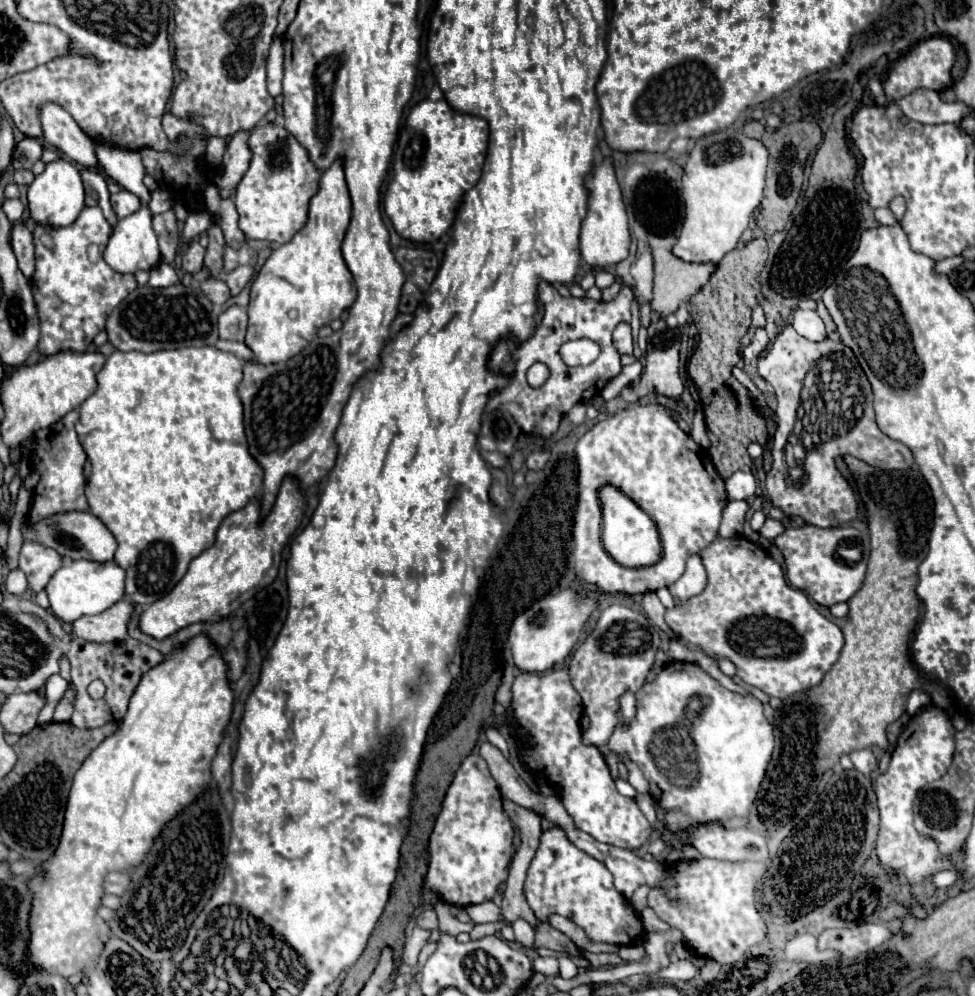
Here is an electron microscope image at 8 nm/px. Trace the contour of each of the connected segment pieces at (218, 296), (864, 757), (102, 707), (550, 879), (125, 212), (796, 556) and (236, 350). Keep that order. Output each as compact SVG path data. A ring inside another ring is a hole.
M208 278L208 280L200 282L200 290L204 292L204 296L206 296L212 304L224 304L224 302L230 298L228 286L224 284L224 280Z
M856 750L856 752L852 752L850 754L850 760L852 760L852 764L854 764L854 768L858 770L858 772L862 772L862 774L872 774L874 770L876 770L876 758L874 758L874 754L872 754L872 750Z
M130 637L122 642L112 642L112 644L92 644L80 638L72 638L66 650L66 656L72 666L70 686L76 688L74 714L70 718L70 722L76 728L100 728L108 722L120 724L122 718L126 716L130 696L134 694L142 674L146 674L150 668L164 662L164 656L158 650L146 644L140 644L139 641ZM96 678L100 678L106 684L106 696L100 700L88 698L88 692L86 692L86 686Z
M557 826L542 832L540 848L526 876L526 900L538 920L546 922L548 914L566 916L578 924L592 942L608 942L618 946L644 942L642 922L624 896L616 892L608 868L576 848L562 830L557 831Z
M120 188L120 192L112 194L112 208L118 218L126 218L140 208L140 198L136 194Z
M802 524L802 526L788 526L776 540L776 548L782 552L786 562L786 576L790 584L798 590L802 590L808 598L822 606L834 606L838 602L848 602L854 592L860 588L866 572L868 552L870 544L868 538L852 528L852 526L838 526L838 528L818 528L814 524ZM844 540L862 540L862 560L856 564L840 564L836 560L836 548Z
M218 340L216 342L218 350L224 352L232 352L234 356L238 356L240 360L250 360L252 358L252 350L244 344L244 342L230 342L230 340Z

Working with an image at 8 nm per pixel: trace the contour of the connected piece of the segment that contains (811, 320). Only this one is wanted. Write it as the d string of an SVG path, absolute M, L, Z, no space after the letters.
M796 310L792 318L792 328L814 342L820 342L826 338L826 328L822 318L816 314L816 310Z

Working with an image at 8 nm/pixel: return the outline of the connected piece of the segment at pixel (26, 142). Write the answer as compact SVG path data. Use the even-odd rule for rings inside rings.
M24 138L14 148L12 166L14 166L14 170L32 168L40 160L40 156L42 156L42 144L36 138Z

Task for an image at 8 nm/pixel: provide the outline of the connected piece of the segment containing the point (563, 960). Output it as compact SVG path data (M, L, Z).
M560 956L558 962L560 962L560 976L562 978L574 978L576 976L578 968L574 966L574 962L568 956Z

